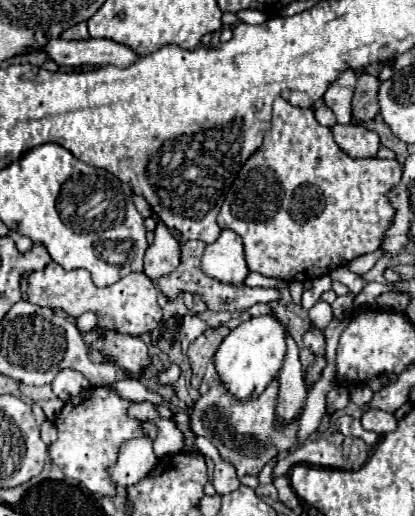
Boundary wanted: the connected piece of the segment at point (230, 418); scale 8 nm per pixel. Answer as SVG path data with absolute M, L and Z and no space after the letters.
M272 380L272 382L268 384L268 388L266 388L258 398L252 398L252 400L244 400L244 402L242 402L242 400L238 400L236 396L232 396L232 394L224 388L224 384L218 384L218 386L210 388L206 394L202 394L202 396L196 400L194 408L192 408L190 426L192 426L194 434L208 438L208 440L218 448L222 460L228 462L228 464L232 464L232 466L236 468L238 478L242 478L242 476L258 476L260 470L262 470L272 458L278 456L278 452L296 448L296 446L300 444L300 442L298 442L298 420L300 420L302 414L298 414L296 418L292 418L292 420L288 420L288 422L284 422L284 420L278 418L278 414L276 414L278 388L280 388L280 386L278 386L278 380Z

